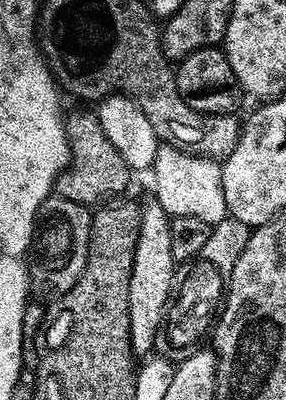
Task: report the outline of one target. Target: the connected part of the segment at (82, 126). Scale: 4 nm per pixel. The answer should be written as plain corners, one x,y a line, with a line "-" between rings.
89,110
89,112
73,112
70,114
68,113
67,119
64,121
65,123
65,138
69,143
69,161
68,167
65,168
64,171
61,171
57,176
57,182
55,185
55,192
56,195
62,196
63,198
67,198
71,202
79,202
80,204
86,206
93,206
96,205
98,202
96,200
101,200
104,196
113,196
116,192
121,192
124,190
125,187
129,184
129,176
131,176
131,169
127,166
127,162
123,162
123,158
119,154
119,150
115,150
115,146
111,146
111,142
107,138
107,134
103,134
103,126
99,126
99,118
97,117
96,111

